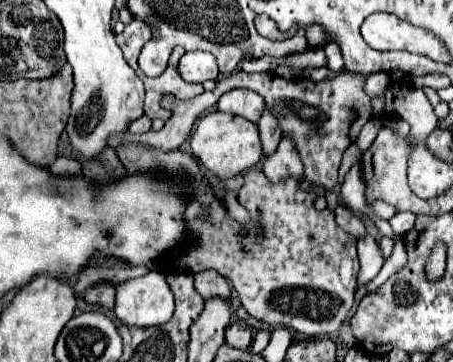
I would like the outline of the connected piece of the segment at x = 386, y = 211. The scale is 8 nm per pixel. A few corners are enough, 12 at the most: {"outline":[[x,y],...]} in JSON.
{"outline":[[367,200],[369,210],[389,220],[395,208],[383,200]]}

